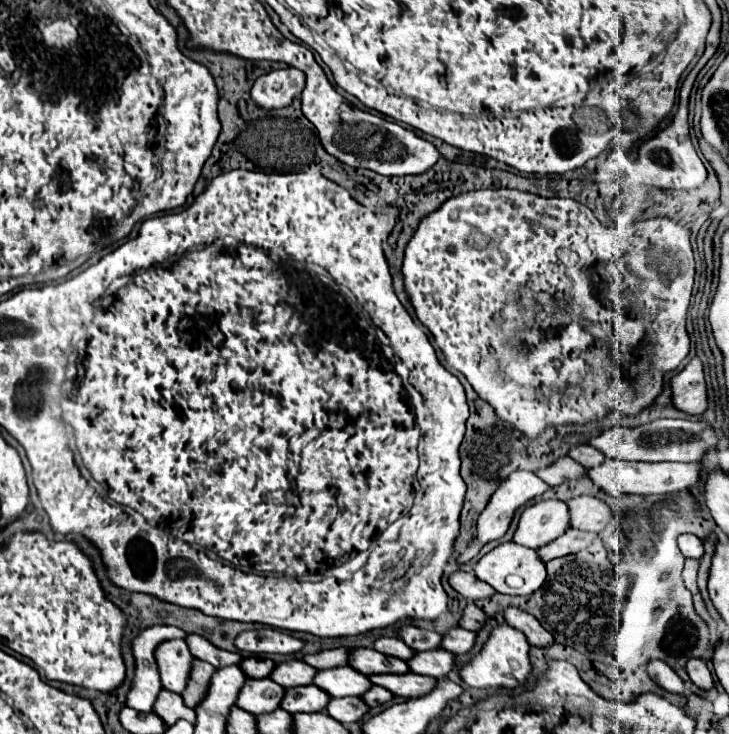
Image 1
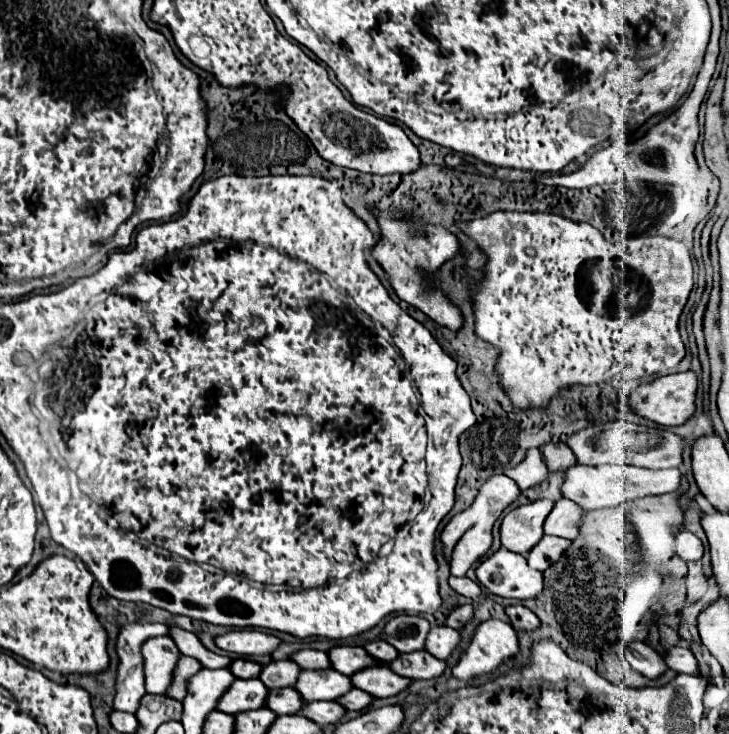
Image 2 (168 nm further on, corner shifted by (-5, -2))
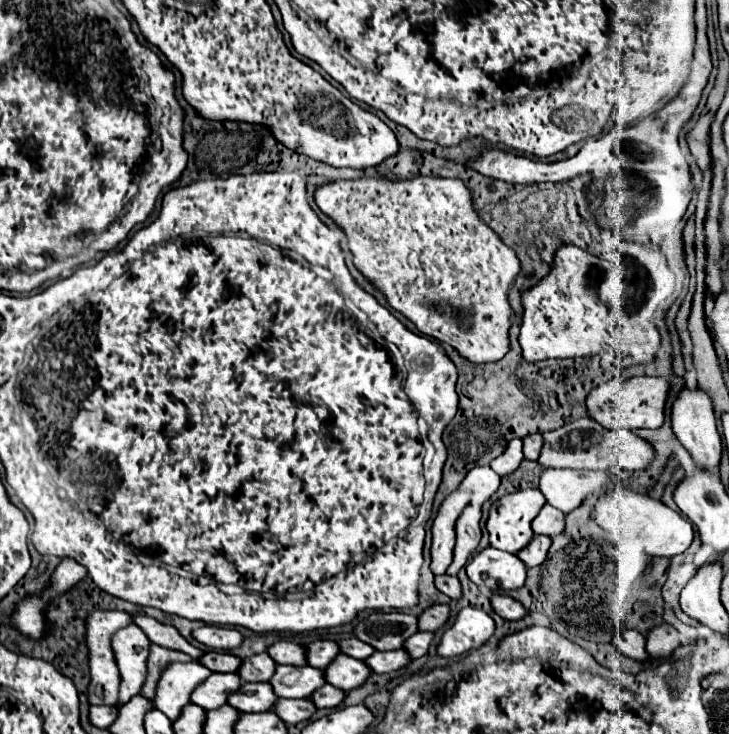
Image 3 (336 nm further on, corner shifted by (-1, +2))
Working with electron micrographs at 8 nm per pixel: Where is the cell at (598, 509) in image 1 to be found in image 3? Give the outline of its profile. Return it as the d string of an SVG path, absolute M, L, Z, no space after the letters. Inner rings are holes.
M545 504L537 514L537 518L533 520L533 532L543 536L555 536L555 534L561 534L563 530L565 530L565 514Z

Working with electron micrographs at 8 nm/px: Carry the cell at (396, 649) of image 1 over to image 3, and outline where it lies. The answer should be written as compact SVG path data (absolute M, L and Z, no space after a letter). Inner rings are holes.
M353 636L345 638L345 640L339 640L337 646L339 646L341 654L347 654L347 656L357 658L357 660L365 660L365 658L369 658L373 654L373 648L369 644L361 642L361 640L353 638Z

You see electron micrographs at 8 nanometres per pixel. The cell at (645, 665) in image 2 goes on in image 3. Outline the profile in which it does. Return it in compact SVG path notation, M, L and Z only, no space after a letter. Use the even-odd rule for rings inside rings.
M621 630L615 638L613 644L619 648L621 654L625 654L627 658L633 660L647 660L647 652L645 652L645 638L641 632L637 630Z

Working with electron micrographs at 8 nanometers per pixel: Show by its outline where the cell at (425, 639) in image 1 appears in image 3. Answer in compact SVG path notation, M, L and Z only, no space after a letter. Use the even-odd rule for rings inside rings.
M371 612L353 628L353 634L375 650L399 650L415 632L417 618L403 612Z

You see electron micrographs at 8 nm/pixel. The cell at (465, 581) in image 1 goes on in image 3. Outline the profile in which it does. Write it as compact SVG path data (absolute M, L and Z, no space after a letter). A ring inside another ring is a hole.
M435 576L435 588L439 592L443 592L445 596L453 598L453 600L459 600L461 598L461 584L459 584L459 578L457 576Z

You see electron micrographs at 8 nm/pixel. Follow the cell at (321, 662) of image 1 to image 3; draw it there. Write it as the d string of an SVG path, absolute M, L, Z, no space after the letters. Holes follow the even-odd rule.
M275 642L267 648L267 654L277 660L277 664L289 664L289 666L305 666L305 648L293 642Z

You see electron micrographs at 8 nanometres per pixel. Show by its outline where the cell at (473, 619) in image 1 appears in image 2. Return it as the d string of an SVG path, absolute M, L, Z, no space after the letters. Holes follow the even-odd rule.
M465 604L465 606L457 606L449 616L447 616L447 626L451 628L457 628L461 630L467 622L473 620L473 606L471 604Z

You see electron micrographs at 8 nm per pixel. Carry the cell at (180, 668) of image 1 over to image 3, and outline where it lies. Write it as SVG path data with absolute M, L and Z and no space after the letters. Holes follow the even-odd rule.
M135 624L113 634L113 656L121 670L121 704L127 704L145 682L149 646L149 638Z

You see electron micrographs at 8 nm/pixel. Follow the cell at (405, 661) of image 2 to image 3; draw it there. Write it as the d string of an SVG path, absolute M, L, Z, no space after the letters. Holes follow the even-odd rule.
M393 650L393 652L373 652L373 656L369 656L365 664L371 668L371 672L385 674L385 672L403 668L407 662L409 662L409 656L405 650Z

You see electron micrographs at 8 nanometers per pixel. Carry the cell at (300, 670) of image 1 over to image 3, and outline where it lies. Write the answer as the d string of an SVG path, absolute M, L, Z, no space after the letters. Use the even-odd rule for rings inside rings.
M255 654L243 660L241 670L237 670L237 674L243 682L267 682L269 676L273 676L275 666L277 664L271 660L269 654Z

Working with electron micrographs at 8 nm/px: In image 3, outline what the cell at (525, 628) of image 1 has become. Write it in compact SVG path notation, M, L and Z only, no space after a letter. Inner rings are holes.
M491 594L491 608L495 610L495 614L499 614L505 620L519 620L521 616L527 614L527 610L523 608L521 602L513 600L511 596L501 596L501 594Z

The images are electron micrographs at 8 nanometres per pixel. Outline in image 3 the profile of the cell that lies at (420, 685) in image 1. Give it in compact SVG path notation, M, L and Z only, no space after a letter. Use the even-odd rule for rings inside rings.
M345 654L335 656L333 664L329 664L329 668L325 668L325 680L331 686L341 688L343 692L349 692L349 690L365 684L369 674L371 674L371 670L365 666L365 662L353 660Z

